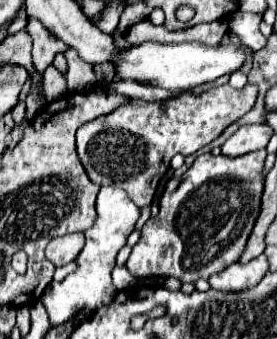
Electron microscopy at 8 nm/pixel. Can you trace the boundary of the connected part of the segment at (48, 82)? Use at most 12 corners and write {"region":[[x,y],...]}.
{"region":[[53,64],[42,79],[47,103],[68,94],[66,78]]}

